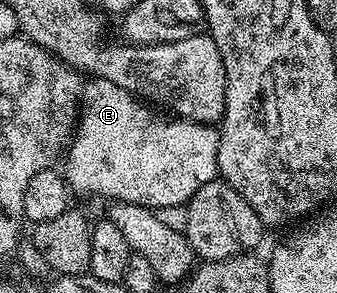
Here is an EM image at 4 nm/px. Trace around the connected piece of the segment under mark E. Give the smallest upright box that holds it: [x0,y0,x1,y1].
[64,79,219,210]

